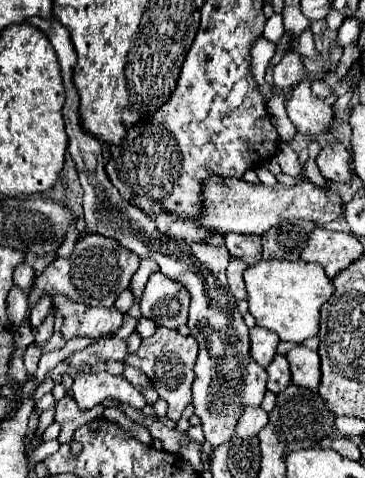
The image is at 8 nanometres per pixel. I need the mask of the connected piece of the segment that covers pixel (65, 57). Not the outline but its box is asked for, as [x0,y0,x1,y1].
[33,17,267,447]

